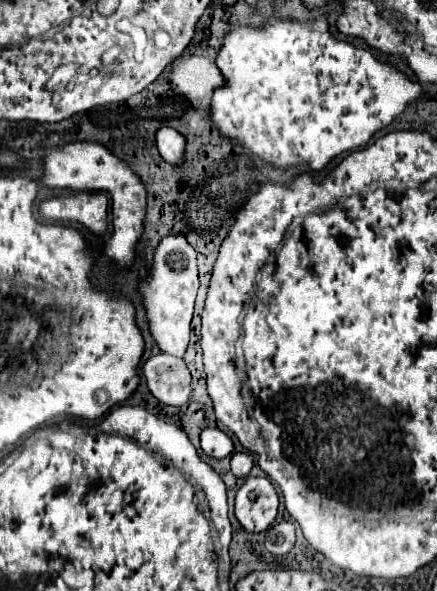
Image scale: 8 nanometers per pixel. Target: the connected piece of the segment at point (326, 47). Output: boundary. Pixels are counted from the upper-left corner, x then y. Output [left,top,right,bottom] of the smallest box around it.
[211,18,421,170]

